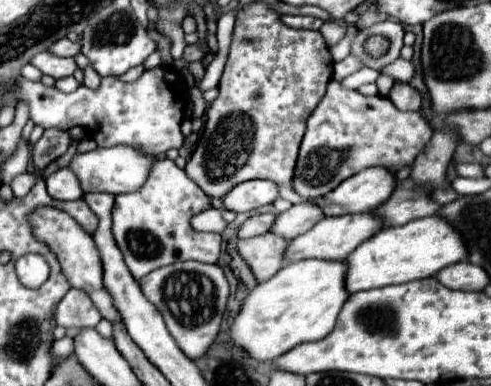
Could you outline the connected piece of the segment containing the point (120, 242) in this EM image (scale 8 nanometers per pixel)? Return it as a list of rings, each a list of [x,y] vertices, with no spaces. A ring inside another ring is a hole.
[[[157,160],[141,190],[115,196],[113,236],[133,278],[139,280],[161,266],[181,260],[215,264],[219,258],[221,236],[215,232],[197,232],[191,226],[191,218],[207,208],[211,208],[211,198],[201,192],[201,188],[189,180],[185,170],[177,168],[173,160]]]

